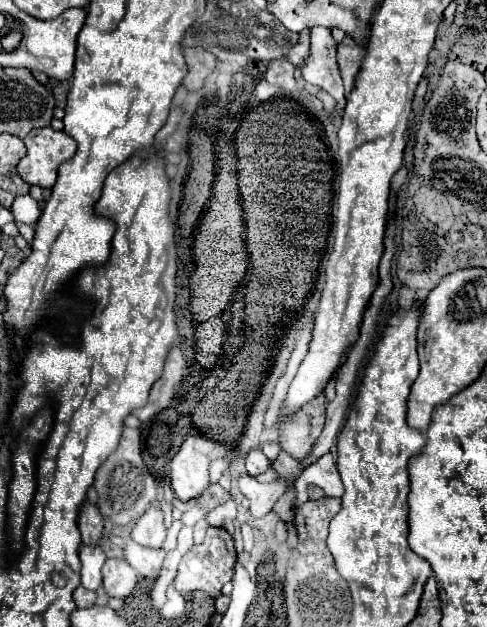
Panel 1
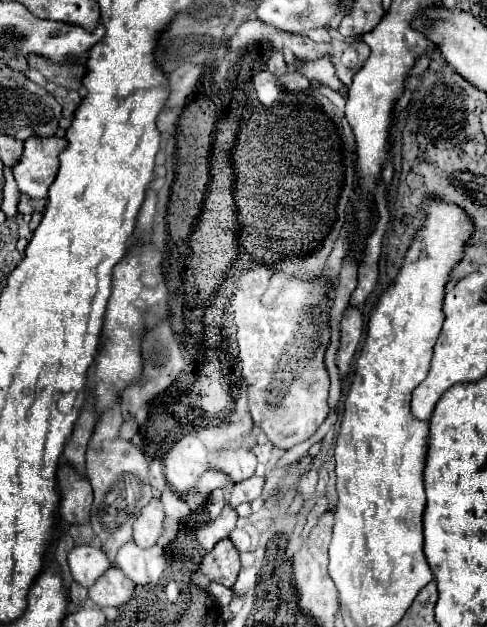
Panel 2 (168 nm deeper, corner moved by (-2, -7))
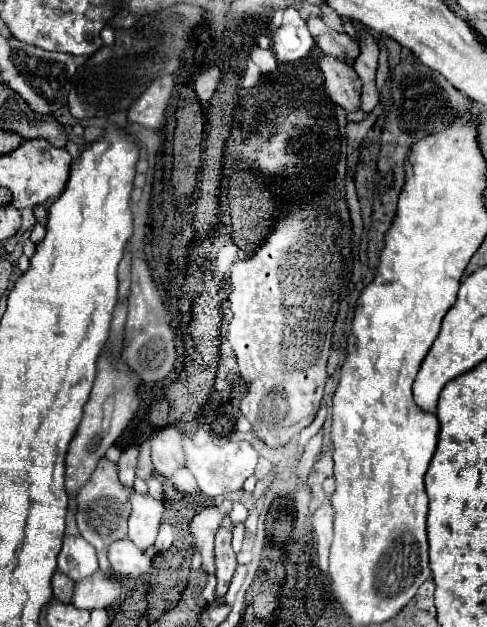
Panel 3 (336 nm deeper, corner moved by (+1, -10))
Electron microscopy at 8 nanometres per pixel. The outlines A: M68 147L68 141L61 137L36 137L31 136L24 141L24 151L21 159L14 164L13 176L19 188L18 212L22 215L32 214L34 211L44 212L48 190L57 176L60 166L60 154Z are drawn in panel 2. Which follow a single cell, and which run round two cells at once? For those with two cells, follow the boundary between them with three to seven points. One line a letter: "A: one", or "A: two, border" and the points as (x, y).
A: two, border (20, 193), (32, 198), (45, 200)

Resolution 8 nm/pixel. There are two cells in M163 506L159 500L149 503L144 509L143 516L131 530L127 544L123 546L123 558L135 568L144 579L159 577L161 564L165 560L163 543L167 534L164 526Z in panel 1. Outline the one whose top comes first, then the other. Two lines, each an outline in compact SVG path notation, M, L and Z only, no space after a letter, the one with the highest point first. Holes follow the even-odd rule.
M159 500L149 503L144 509L143 516L137 519L137 523L131 530L130 538L149 548L161 548L165 542L167 529L164 526L163 506Z
M127 540L127 544L123 546L123 558L137 570L142 578L154 580L159 577L162 570L165 550L163 547L149 548L133 540Z

